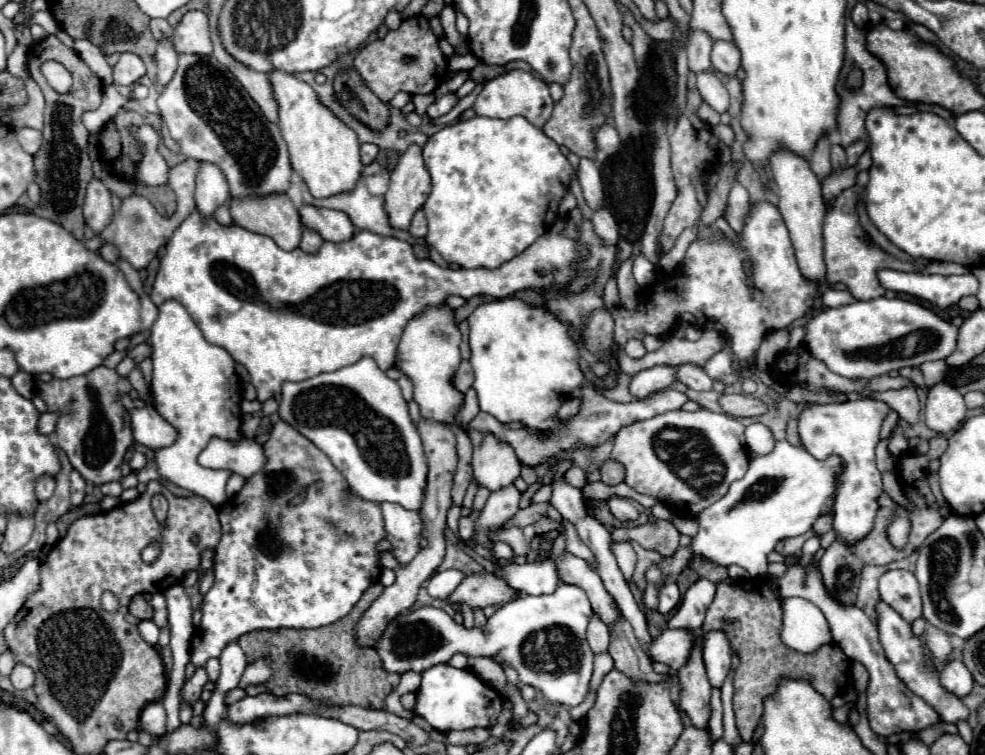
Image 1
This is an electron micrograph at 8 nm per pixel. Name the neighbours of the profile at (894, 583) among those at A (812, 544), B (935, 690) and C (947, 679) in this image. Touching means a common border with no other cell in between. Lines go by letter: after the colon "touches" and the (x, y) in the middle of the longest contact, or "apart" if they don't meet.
A: apart
B: touches (896, 612)
C: apart

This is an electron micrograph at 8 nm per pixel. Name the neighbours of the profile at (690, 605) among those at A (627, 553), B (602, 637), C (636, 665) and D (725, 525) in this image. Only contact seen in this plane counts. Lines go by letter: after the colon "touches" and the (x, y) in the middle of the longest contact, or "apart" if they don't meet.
A: apart
B: apart
C: apart
D: apart

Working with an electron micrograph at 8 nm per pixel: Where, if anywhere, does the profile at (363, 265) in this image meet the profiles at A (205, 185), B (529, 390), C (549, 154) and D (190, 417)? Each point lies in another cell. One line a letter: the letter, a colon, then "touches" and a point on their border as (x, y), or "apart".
A: touches (203, 215)
B: touches (502, 298)
C: touches (513, 256)
D: touches (200, 328)

